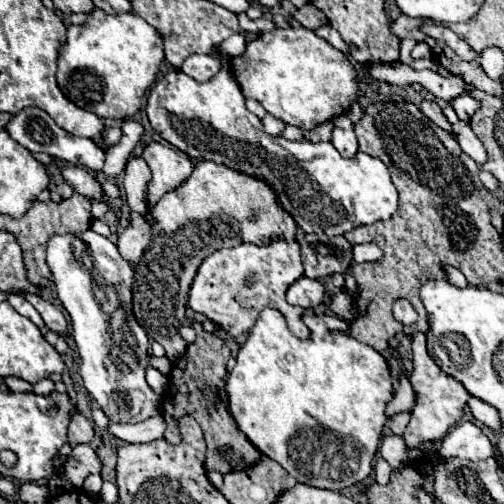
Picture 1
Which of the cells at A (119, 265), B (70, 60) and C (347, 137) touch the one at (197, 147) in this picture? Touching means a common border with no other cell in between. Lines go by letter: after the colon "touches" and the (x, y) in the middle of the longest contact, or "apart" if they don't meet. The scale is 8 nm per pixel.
A: apart
B: touches (148, 90)
C: touches (340, 153)

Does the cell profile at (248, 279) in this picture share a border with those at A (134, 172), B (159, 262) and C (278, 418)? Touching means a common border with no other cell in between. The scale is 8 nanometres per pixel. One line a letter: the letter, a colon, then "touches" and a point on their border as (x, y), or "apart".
A: apart
B: touches (231, 247)
C: touches (286, 322)

